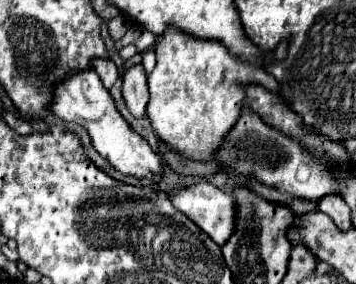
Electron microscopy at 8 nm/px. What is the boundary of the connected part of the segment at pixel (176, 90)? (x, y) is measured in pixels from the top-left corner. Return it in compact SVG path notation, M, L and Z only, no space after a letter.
M167 31L167 35L157 37L155 53L157 53L157 67L149 75L149 95L151 97L147 105L147 117L151 121L157 141L167 145L181 159L207 163L217 157L225 137L229 135L231 127L239 119L244 100L243 86L249 81L261 83L266 89L273 92L280 89L279 83L265 69L261 69L259 65L247 65L243 61L237 61L217 41L201 41L201 39L191 39L189 35L179 35L179 31Z

